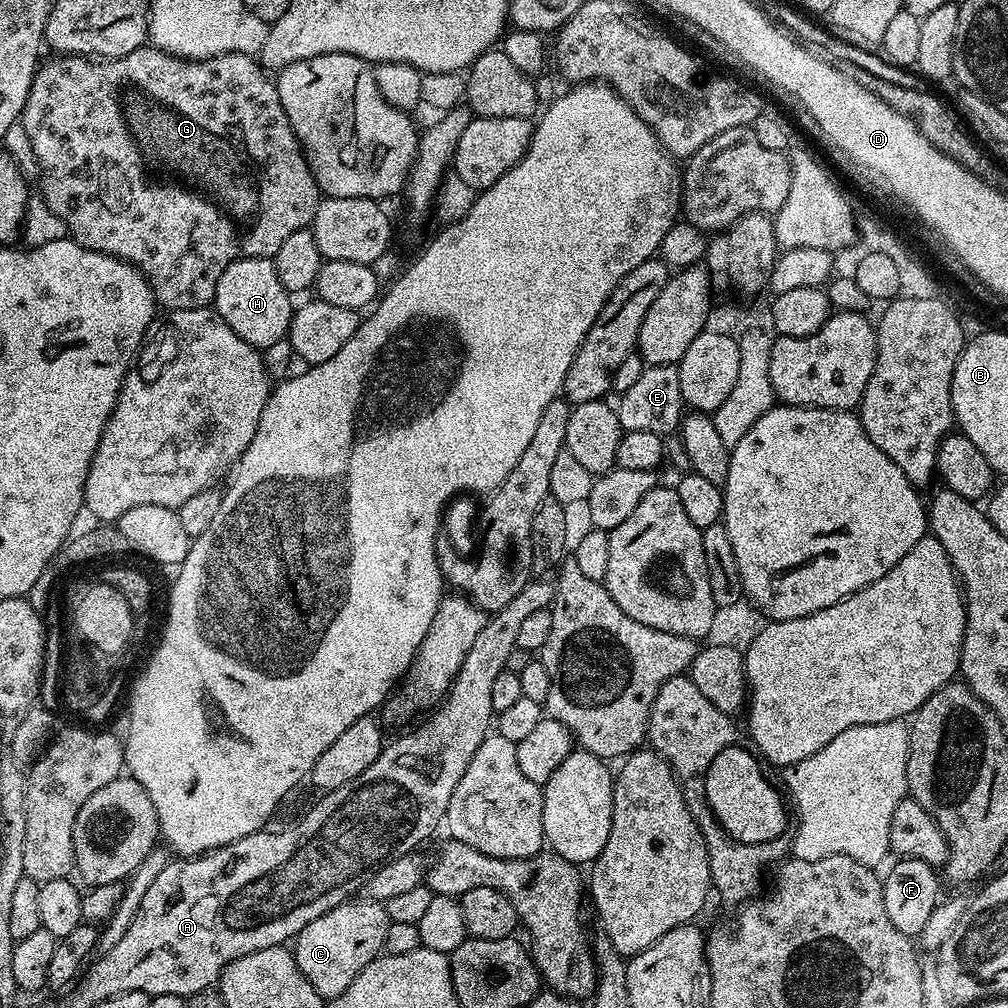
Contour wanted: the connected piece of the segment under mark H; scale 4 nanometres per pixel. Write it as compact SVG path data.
M242 258L230 262L226 270L222 270L222 278L218 278L214 311L225 320L246 343L257 350L266 349L279 339L287 337L288 327L294 311L293 297L278 282L276 265L271 259Z

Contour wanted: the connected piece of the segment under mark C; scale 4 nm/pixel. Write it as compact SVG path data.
M367 898L345 900L343 904L334 906L326 914L314 918L314 922L310 922L295 936L294 955L298 970L302 970L302 974L306 974L306 982L310 982L310 986L314 986L314 990L318 990L320 996L331 998L342 994L346 990L346 986L350 986L350 982L354 982L354 978L358 978L358 974L362 974L364 967L384 952L386 930L389 923L388 915L381 901Z

